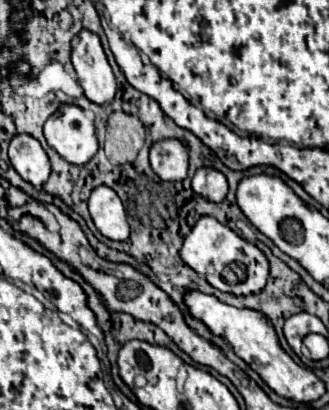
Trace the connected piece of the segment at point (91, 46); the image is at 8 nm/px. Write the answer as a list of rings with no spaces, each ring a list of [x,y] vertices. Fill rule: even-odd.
[[[82,30],[72,44],[72,64],[86,98],[98,106],[110,104],[116,96],[116,78],[96,34]]]

